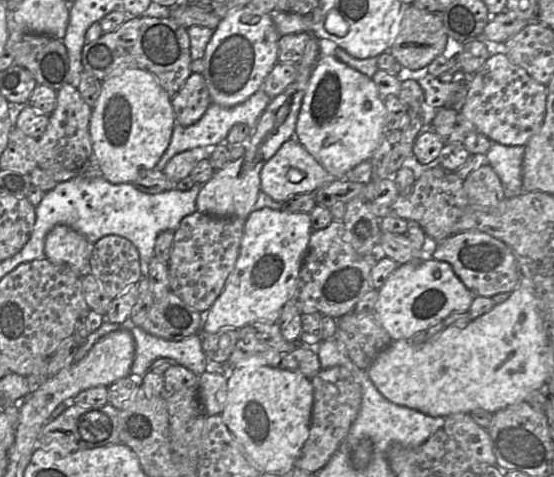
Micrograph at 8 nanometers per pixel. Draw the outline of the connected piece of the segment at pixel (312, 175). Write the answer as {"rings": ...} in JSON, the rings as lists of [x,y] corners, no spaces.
{"rings":[[[290,139],[263,166],[260,173],[261,191],[277,202],[284,202],[299,193],[313,193],[317,189],[338,181],[336,176],[327,172],[315,158],[298,143]]]}

